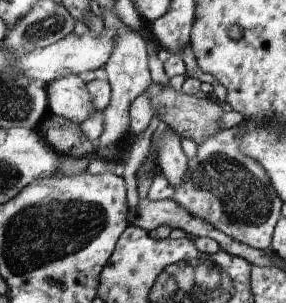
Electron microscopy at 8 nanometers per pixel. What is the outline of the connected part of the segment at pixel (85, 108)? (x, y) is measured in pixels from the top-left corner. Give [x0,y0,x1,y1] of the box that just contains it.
[46,75,99,124]

